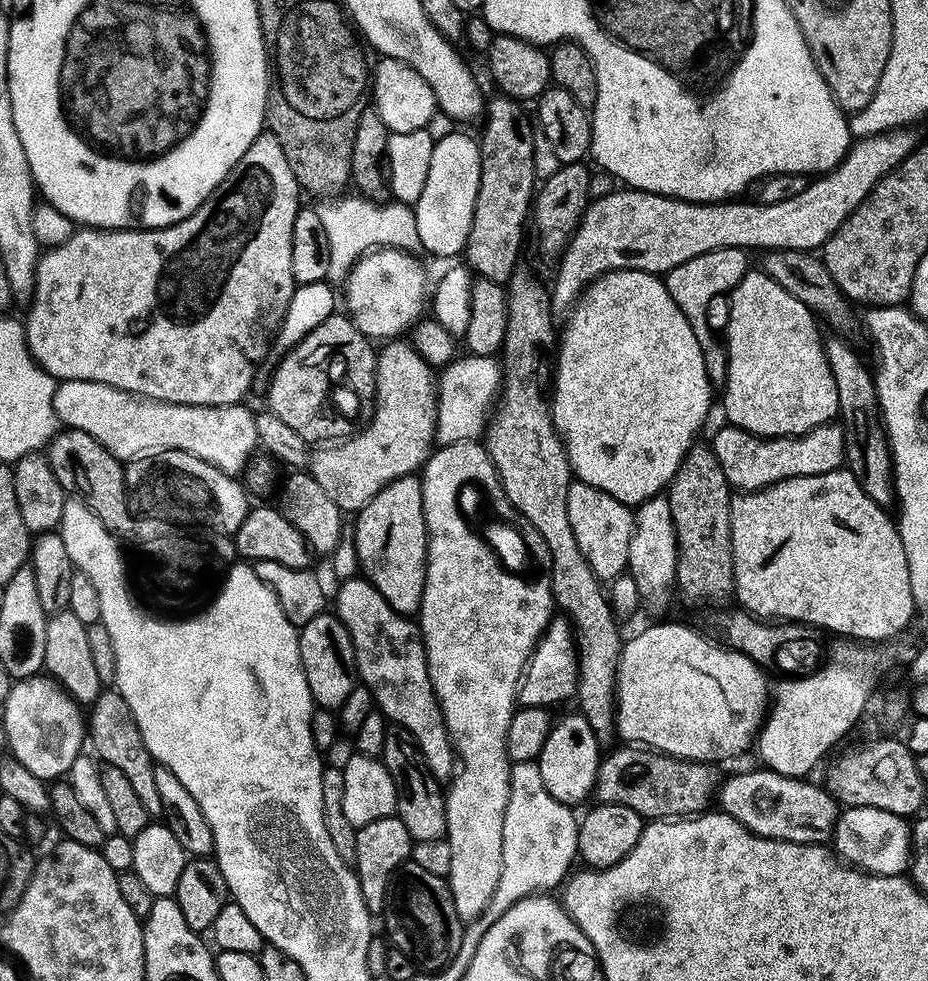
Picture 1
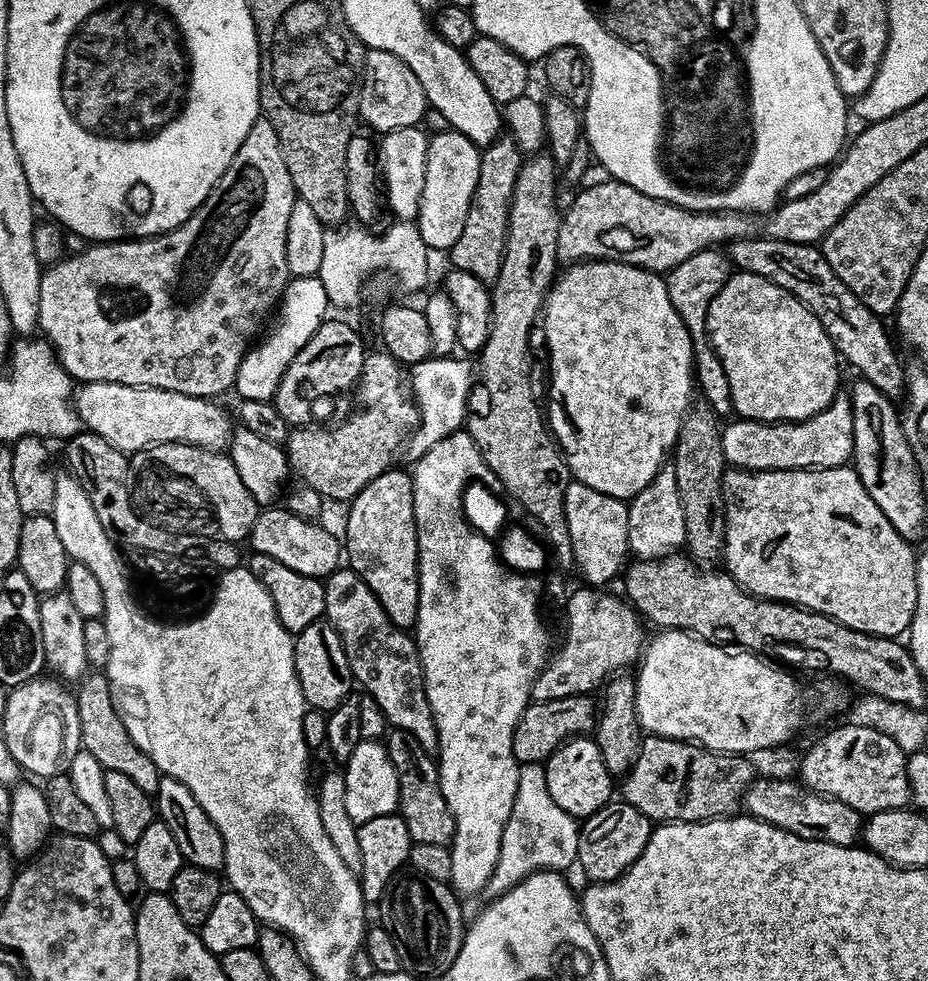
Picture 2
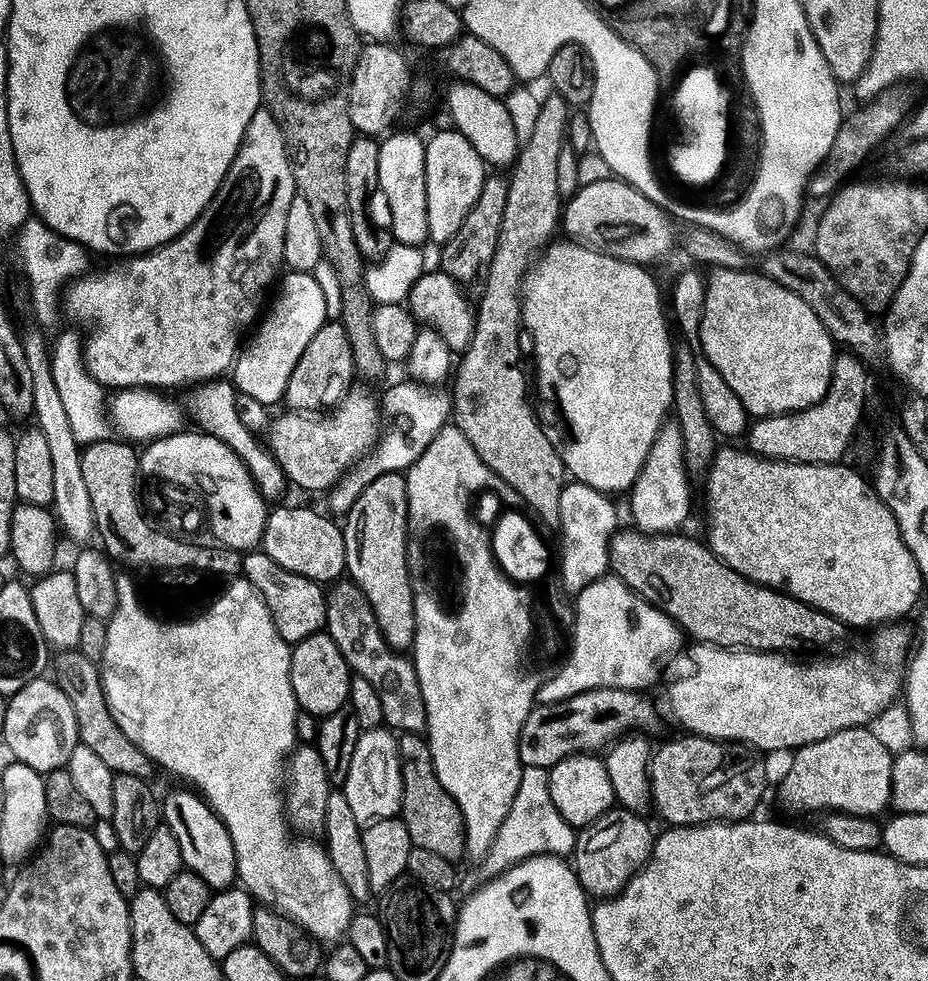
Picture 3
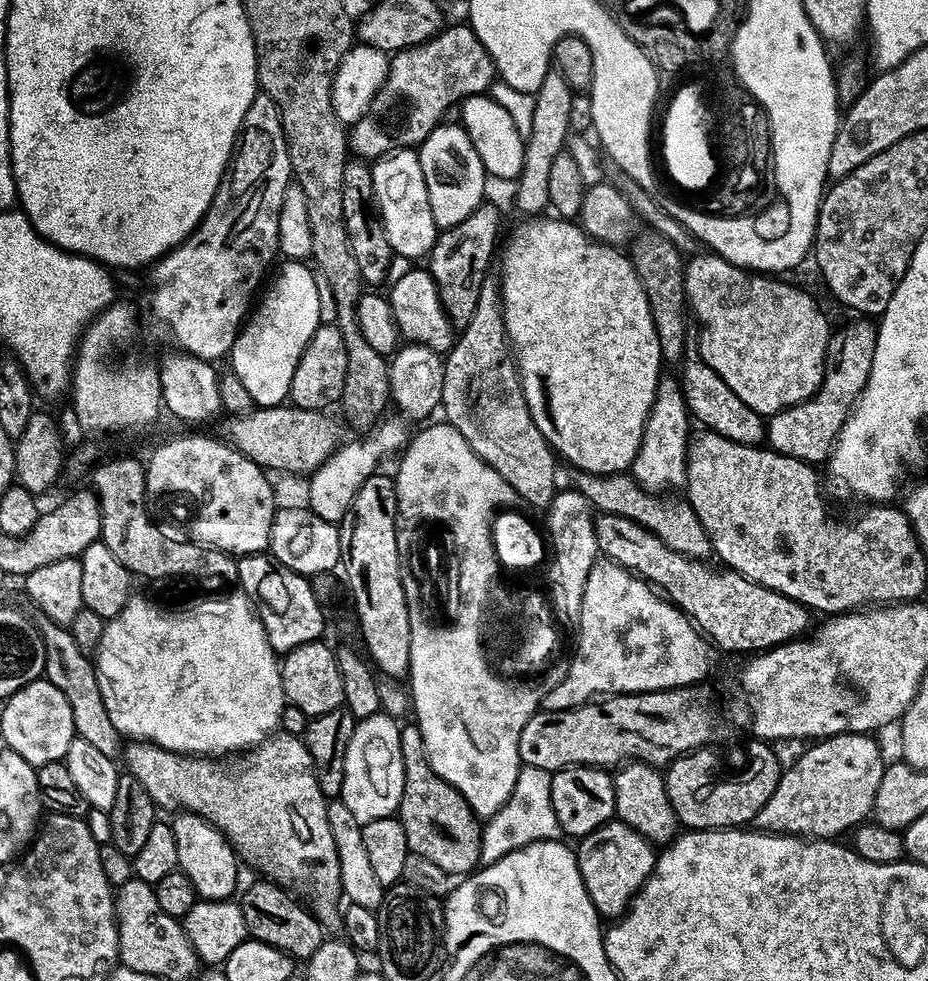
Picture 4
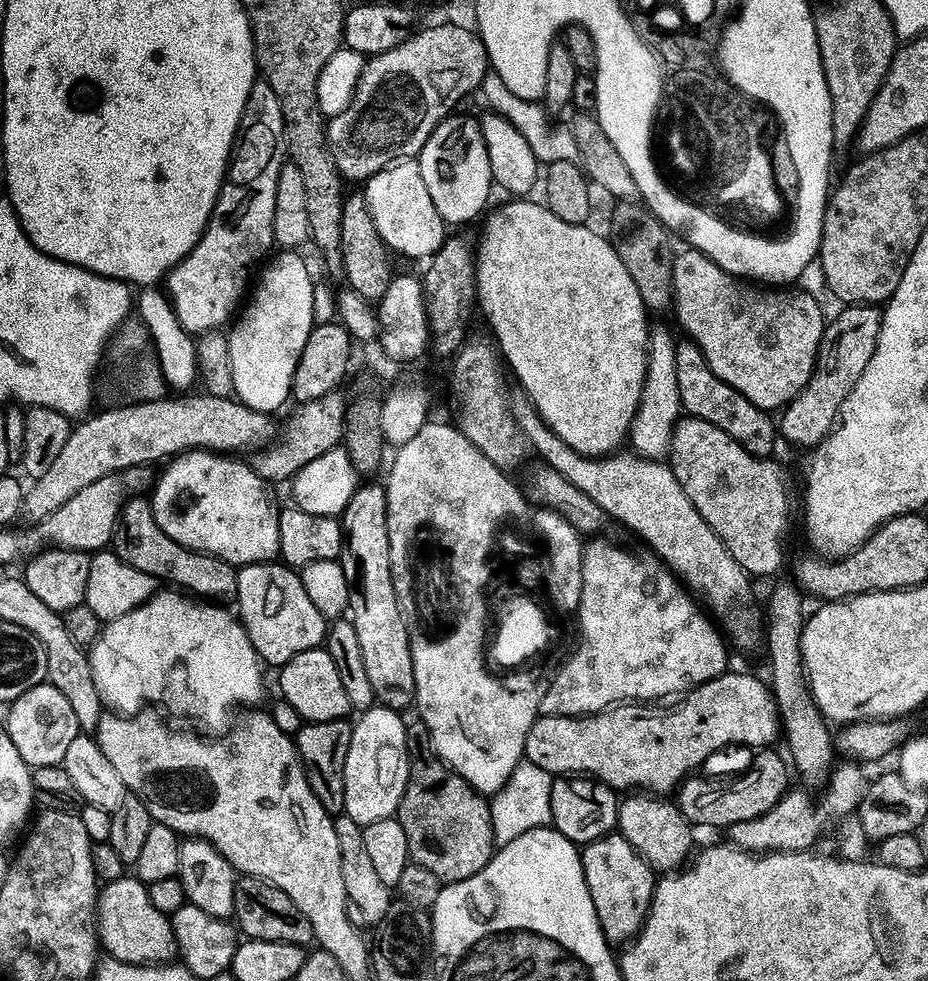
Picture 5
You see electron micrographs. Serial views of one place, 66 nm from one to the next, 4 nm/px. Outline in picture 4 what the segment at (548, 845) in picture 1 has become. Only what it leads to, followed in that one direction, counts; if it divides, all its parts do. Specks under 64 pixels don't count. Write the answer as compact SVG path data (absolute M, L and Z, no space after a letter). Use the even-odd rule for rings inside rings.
M521 767L518 782L510 790L510 798L493 816L487 817L480 836L480 864L493 864L506 854L539 840L554 840L561 835L560 823L550 802L552 773L544 769Z

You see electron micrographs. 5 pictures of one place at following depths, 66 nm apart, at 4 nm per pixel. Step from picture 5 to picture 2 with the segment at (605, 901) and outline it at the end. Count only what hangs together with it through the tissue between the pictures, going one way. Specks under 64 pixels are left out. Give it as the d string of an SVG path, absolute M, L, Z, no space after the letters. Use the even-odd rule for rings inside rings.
M610 802L602 806L579 825L580 837L576 855L578 868L592 882L617 880L635 862L638 854L646 850L646 842L650 842L653 827L654 821L634 806L623 802Z

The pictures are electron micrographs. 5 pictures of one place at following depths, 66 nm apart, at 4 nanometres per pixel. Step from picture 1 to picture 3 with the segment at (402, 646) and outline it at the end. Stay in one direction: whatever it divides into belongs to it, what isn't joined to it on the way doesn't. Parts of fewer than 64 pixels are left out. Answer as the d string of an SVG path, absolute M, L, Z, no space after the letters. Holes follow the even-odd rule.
M342 578L329 587L325 600L327 610L324 630L334 639L349 669L377 691L381 699L384 724L398 732L423 733L427 727L425 700L422 698L415 663L386 642L373 607L362 594L361 588L351 579Z

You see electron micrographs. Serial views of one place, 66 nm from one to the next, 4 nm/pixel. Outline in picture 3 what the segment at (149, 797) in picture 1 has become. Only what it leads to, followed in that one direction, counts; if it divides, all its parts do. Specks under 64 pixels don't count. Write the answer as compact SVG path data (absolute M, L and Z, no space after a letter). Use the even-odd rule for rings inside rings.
M64 650L55 657L56 676L54 683L63 690L66 698L70 698L70 706L74 710L74 722L76 723L76 735L79 743L90 746L106 766L114 774L134 774L134 778L142 778L151 781L154 765L150 757L142 754L122 729L118 722L114 722L114 714L110 714L110 706L106 706L106 694L102 686L102 678L97 661L86 658L78 650Z

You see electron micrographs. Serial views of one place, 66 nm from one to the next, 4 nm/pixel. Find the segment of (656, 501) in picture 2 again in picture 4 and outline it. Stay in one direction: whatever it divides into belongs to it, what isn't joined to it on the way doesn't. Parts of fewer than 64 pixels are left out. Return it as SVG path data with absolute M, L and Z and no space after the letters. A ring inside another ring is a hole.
M661 375L654 406L646 420L642 442L632 463L630 474L649 490L683 489L687 485L688 441L690 439L690 413L684 401L684 390L679 379Z

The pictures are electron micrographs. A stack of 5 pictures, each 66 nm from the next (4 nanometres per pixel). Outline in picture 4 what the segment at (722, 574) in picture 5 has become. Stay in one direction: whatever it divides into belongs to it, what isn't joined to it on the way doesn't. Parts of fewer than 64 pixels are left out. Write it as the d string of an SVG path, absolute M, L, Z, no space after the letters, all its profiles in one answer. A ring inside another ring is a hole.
M617 474L615 476L577 475L575 487L587 498L589 504L597 513L609 512L618 514L622 518L630 518L646 530L650 530L670 550L678 550L678 554L692 556L695 560L704 560L713 555L712 542L702 522L698 522L698 514L688 505L687 499L667 500L667 495L653 494L643 484L639 484L631 474Z

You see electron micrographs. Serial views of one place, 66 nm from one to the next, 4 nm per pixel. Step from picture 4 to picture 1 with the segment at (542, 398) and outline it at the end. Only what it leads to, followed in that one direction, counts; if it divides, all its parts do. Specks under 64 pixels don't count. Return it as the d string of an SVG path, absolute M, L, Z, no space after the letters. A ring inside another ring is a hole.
M619 268L616 272L605 272L597 280L593 280L580 293L574 307L567 313L568 325L560 336L560 353L556 356L556 389L550 392L550 411L552 425L556 428L564 442L564 452L568 456L568 464L572 468L573 477L629 506L639 506L651 496L659 496L671 484L682 458L692 447L708 411L712 408L712 392L714 385L708 381L706 366L702 362L702 350L698 346L698 338L694 338L694 330L690 330L690 322L686 322L686 314L678 310L678 306L670 298L663 279L651 272L639 272L633 268Z

